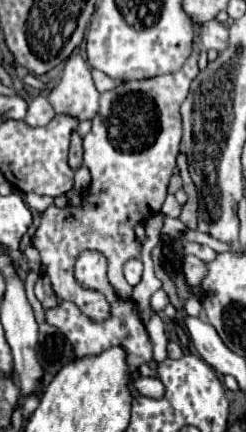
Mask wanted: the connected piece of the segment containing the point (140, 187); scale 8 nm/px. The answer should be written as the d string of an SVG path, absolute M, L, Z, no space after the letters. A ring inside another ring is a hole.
M197 39L193 43L193 53L183 65L181 71L163 75L163 77L151 77L143 81L123 81L117 89L101 93L99 113L93 119L91 131L83 139L85 147L85 163L91 171L91 187L87 189L87 195L81 205L81 209L75 207L65 207L57 209L51 205L43 215L41 215L41 225L33 237L33 245L41 253L41 261L47 265L47 273L51 277L53 289L59 299L63 301L73 301L85 315L89 315L95 321L103 321L109 317L109 303L103 293L85 289L83 285L77 283L75 279L75 261L85 249L95 249L107 259L107 277L109 283L115 287L117 295L127 299L131 297L131 285L123 277L123 263L131 257L139 257L139 245L135 243L135 233L133 227L137 223L143 223L143 219L155 215L161 211L161 205L167 195L167 185L171 179L171 173L175 169L175 157L179 153L181 145L181 115L179 115L179 105L187 97L191 81L197 77L199 67L197 67L197 57L199 57L199 45ZM113 107L119 107L119 147L111 143L109 139L109 119L113 115Z

